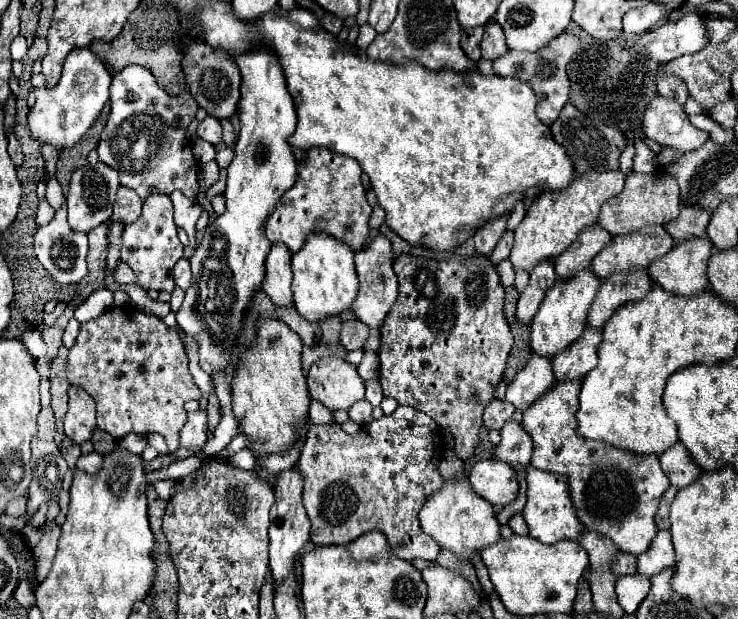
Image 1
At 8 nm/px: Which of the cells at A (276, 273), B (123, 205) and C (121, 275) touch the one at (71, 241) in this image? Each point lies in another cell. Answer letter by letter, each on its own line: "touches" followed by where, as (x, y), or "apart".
A: apart
B: apart
C: apart

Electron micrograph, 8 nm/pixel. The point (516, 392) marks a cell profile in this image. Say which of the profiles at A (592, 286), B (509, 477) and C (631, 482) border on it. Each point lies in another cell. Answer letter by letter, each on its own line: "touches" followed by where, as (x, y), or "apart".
A: touches (542, 355)
B: apart
C: touches (539, 398)

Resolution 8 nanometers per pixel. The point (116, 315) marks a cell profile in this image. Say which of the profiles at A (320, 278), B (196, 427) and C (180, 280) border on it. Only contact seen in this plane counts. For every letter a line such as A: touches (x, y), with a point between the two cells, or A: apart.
A: apart
B: touches (181, 429)
C: apart

